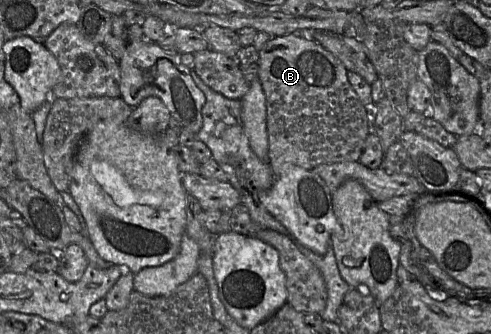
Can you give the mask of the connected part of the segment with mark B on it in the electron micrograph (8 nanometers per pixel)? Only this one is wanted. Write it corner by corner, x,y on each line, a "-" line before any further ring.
290,34
286,36
271,38
259,52
259,81
266,97
267,108
267,133
268,133
268,160
270,168
275,176
280,175
281,170
287,167
298,166
306,170
313,170
321,164
331,164
339,162
357,162
363,150
364,142
372,132
372,126
368,118
367,110
359,100
356,92
352,88
347,77
348,70
332,53
325,50
314,41
309,35

